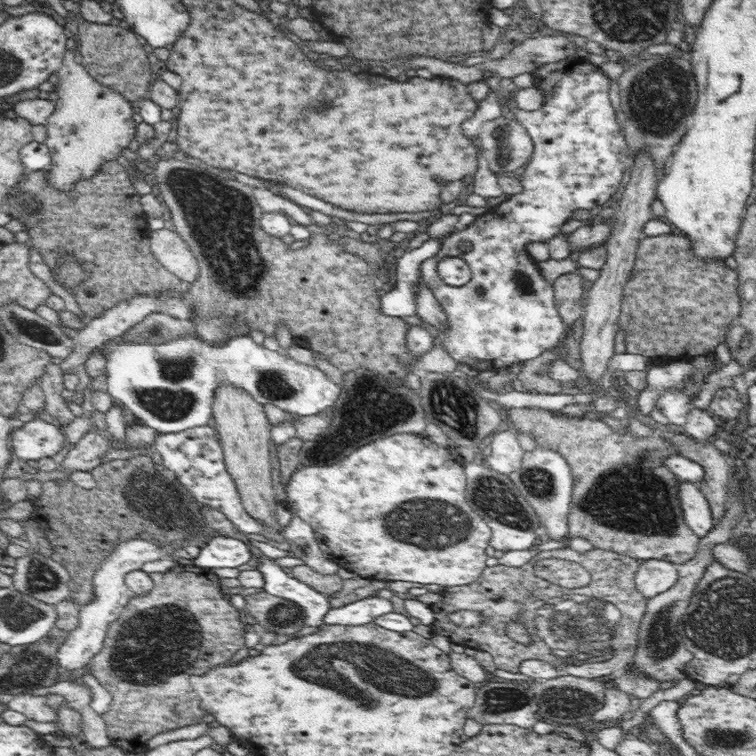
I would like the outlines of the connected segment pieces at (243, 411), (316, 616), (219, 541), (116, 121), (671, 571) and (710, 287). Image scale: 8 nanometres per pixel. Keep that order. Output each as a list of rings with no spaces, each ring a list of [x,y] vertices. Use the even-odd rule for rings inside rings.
[[[222,383],[215,390],[212,403],[213,427],[216,429],[223,448],[226,469],[236,483],[244,509],[248,515],[264,525],[282,532],[275,519],[278,502],[274,499],[276,490],[272,487],[272,466],[270,463],[271,424],[263,406],[252,399],[244,389]]]
[[[265,555],[259,560],[257,569],[264,577],[264,590],[274,597],[288,599],[297,604],[303,612],[303,622],[306,626],[324,625],[322,618],[331,608],[325,594],[284,572],[282,567]]]
[[[216,536],[207,542],[193,564],[200,568],[238,568],[250,562],[250,548],[242,540],[230,536]]]
[[[66,50],[62,68],[57,72],[58,99],[45,124],[48,138],[44,144],[51,158],[47,180],[51,186],[65,192],[75,191],[76,182],[90,179],[102,163],[117,160],[122,148],[126,148],[134,138],[137,126],[132,119],[135,109],[130,101],[96,81],[84,66],[74,60],[72,50]]]
[[[662,559],[641,561],[634,574],[634,587],[647,599],[666,592],[678,580],[676,565]]]
[[[672,233],[662,234],[661,236],[645,237],[637,249],[637,256],[630,278],[626,281],[621,302],[621,316],[619,317],[619,328],[624,330],[626,337],[626,352],[646,356],[648,358],[663,358],[667,360],[682,354],[690,356],[715,354],[714,346],[723,340],[723,336],[728,332],[731,323],[740,316],[740,295],[738,295],[738,272],[729,268],[723,260],[701,260],[693,254],[693,242],[686,237],[674,235]]]

